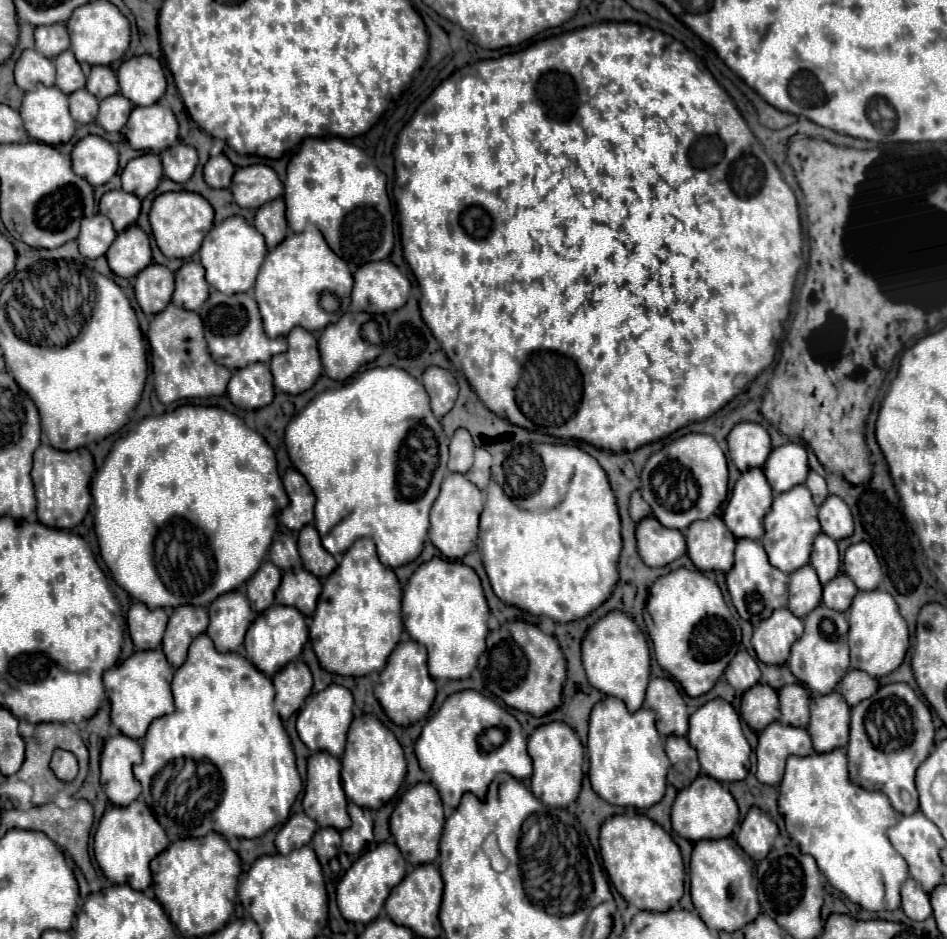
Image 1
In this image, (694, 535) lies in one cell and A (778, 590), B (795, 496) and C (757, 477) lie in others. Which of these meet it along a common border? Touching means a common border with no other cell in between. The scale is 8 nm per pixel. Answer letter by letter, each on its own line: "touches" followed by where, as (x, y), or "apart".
A: touches (734, 556)
B: apart
C: touches (727, 528)

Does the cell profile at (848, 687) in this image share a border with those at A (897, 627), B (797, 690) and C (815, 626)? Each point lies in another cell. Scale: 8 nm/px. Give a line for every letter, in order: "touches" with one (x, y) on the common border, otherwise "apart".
A: touches (865, 672)
B: apart
C: touches (842, 677)

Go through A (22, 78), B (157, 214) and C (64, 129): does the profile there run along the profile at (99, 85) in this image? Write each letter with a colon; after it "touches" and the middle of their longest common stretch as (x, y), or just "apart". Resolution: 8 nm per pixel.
A: apart
B: apart
C: apart

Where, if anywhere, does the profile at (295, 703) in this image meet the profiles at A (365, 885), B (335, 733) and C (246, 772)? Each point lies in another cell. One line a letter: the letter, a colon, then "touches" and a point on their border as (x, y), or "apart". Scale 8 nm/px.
A: apart
B: touches (304, 702)
C: touches (273, 700)

